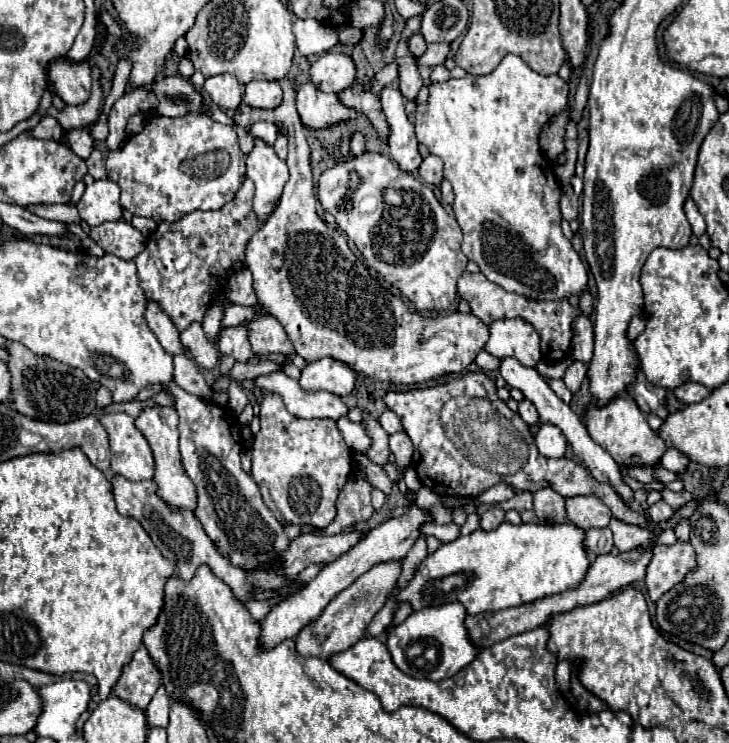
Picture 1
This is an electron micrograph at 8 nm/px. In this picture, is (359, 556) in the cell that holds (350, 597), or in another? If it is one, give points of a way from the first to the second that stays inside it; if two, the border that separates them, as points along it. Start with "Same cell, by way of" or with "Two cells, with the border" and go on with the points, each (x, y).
Two cells, with the border (294, 639), (307, 624), (316, 620), (323, 613), (327, 604), (339, 592), (351, 586), (359, 576), (368, 572), (377, 564), (401, 561)

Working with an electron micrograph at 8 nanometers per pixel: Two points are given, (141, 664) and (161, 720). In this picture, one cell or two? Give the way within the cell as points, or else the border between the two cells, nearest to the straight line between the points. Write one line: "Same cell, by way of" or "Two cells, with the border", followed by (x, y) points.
Two cells, with the border (145, 711), (153, 696), (155, 696), (155, 692), (162, 685)

